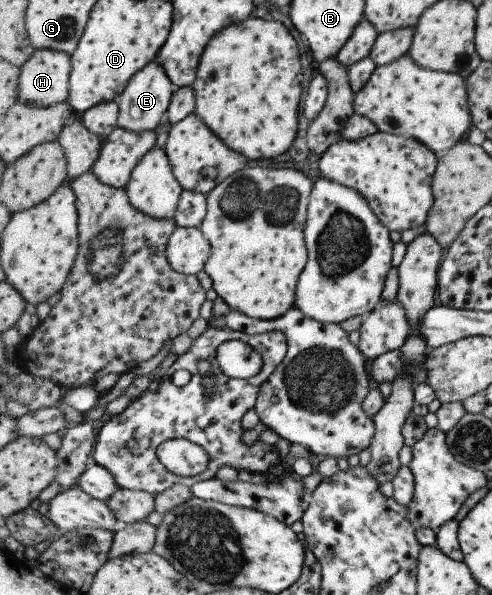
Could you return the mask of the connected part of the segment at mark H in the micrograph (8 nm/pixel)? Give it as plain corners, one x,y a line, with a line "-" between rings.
35,49
35,54
21,68
19,101
40,107
67,102
72,69
72,57
68,53

